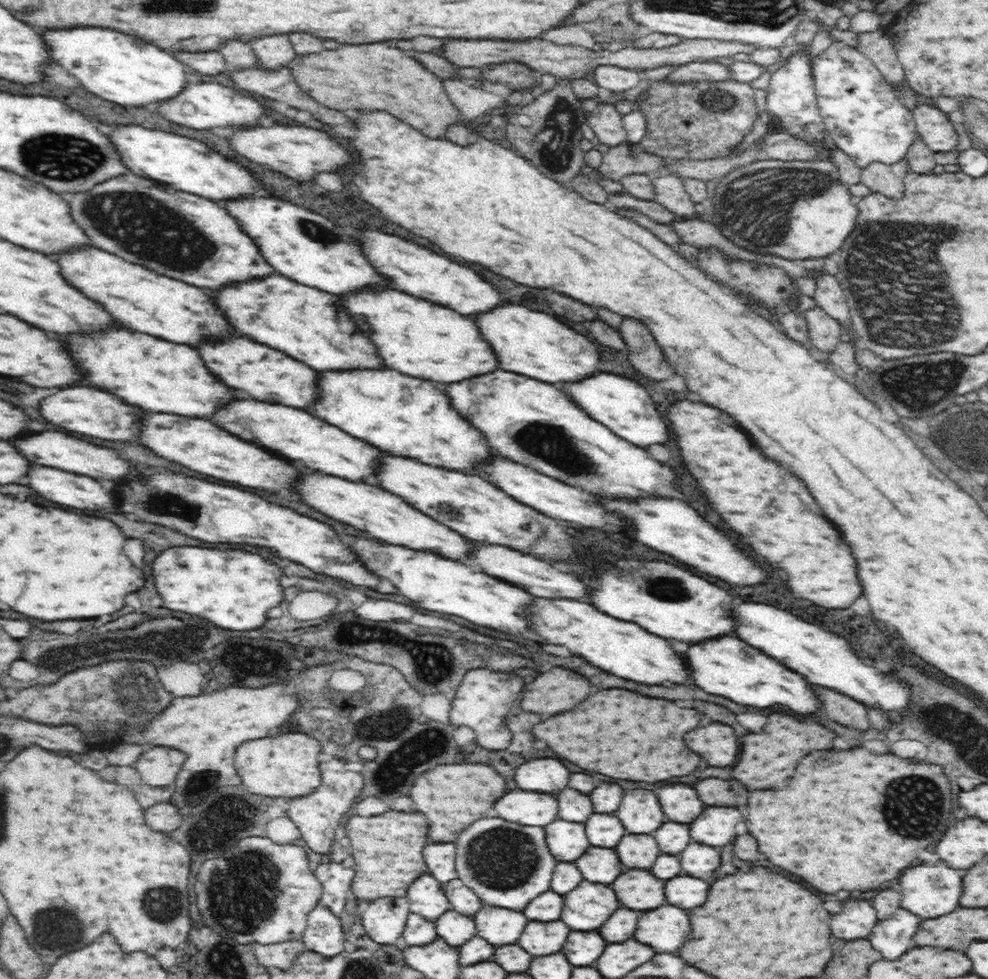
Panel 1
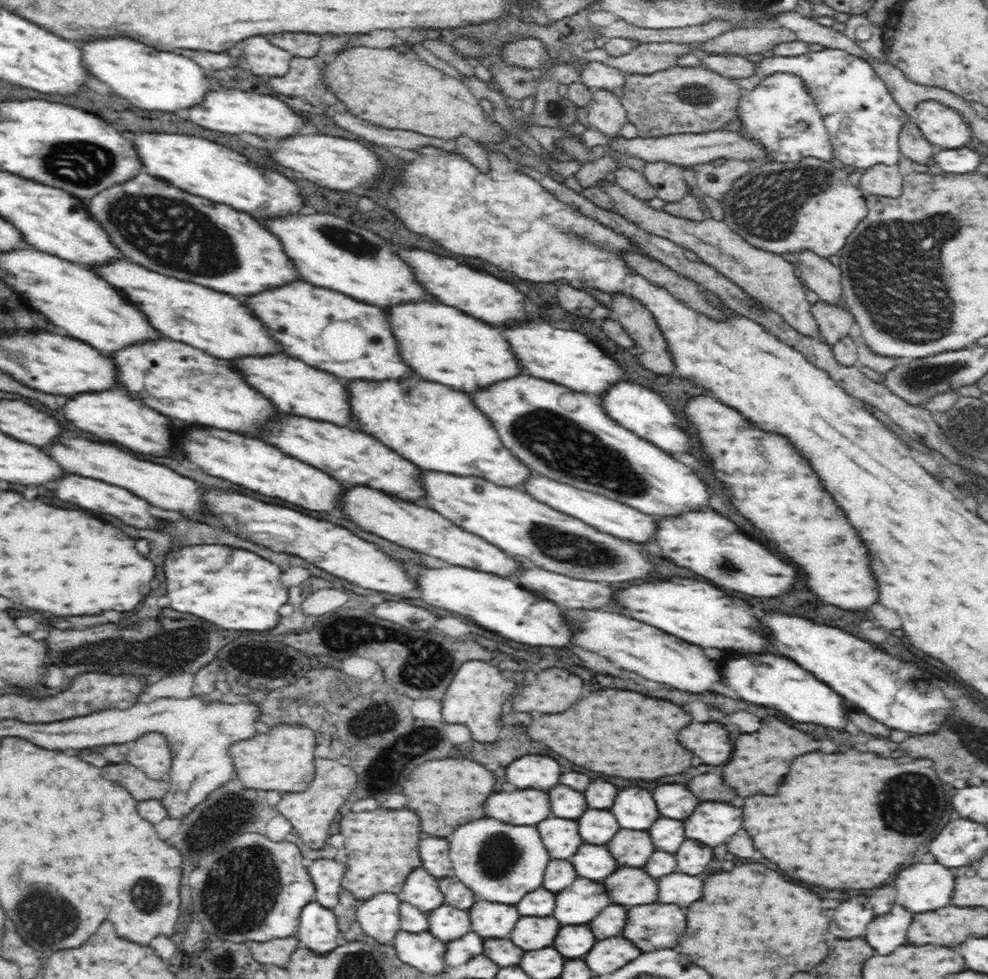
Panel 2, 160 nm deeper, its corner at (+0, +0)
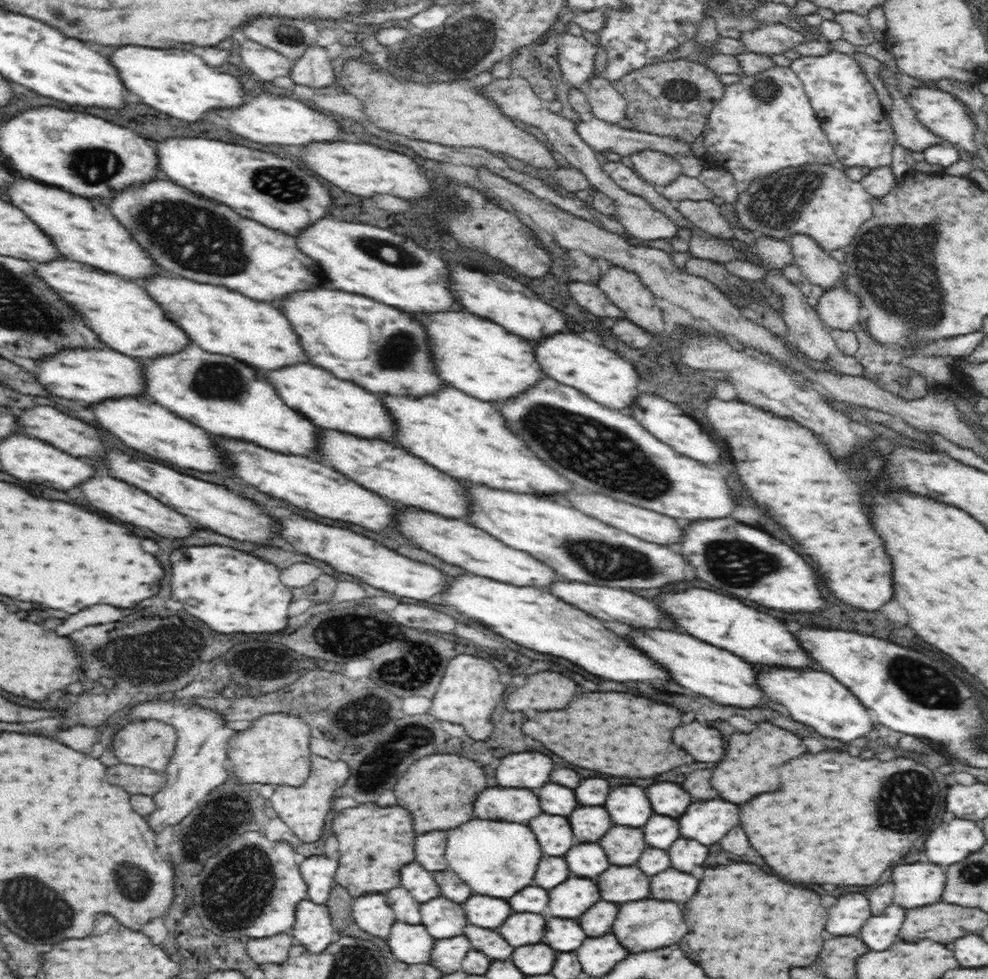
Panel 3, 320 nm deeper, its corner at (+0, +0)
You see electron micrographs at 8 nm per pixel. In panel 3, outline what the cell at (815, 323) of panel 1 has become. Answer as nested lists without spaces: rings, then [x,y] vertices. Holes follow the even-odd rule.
[[[837,286],[824,292],[815,310],[828,330],[852,330],[852,326],[862,320],[862,304],[853,291],[845,286]]]

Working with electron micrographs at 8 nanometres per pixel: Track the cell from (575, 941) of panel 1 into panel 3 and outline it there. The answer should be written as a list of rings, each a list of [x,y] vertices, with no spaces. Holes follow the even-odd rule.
[[[549,917],[546,922],[546,936],[543,942],[558,953],[576,952],[589,937],[579,926],[578,920]]]

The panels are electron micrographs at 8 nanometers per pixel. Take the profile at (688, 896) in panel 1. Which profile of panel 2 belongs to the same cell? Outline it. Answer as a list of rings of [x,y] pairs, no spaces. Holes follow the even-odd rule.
[[[670,874],[670,876],[664,876],[658,884],[660,884],[660,892],[658,892],[660,902],[666,902],[666,904],[690,906],[692,902],[702,898],[704,880],[698,876]]]

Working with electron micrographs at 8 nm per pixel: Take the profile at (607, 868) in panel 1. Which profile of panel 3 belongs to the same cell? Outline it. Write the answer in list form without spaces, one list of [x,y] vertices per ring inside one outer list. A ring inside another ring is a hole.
[[[580,844],[565,854],[572,876],[596,880],[608,870],[606,852],[598,844]]]

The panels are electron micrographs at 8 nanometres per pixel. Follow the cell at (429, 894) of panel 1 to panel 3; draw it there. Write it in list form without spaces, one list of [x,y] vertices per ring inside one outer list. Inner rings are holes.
[[[418,862],[402,868],[402,880],[400,886],[404,887],[410,896],[421,905],[433,901],[441,895],[438,883],[433,873],[426,870]]]

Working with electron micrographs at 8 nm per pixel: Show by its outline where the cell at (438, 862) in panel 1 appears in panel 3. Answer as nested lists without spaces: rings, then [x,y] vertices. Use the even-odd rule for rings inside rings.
[[[430,832],[416,838],[416,860],[431,873],[449,869],[444,860],[446,832]]]

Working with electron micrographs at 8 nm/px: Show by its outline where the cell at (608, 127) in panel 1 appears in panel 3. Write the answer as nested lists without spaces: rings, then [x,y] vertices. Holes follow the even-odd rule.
[[[604,77],[592,80],[584,87],[587,93],[587,101],[593,116],[606,124],[618,125],[625,119],[627,102],[625,98],[613,87],[612,83]]]

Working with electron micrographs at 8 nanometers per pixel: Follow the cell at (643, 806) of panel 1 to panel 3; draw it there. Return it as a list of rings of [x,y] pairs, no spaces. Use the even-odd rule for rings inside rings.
[[[620,786],[620,788],[612,790],[610,798],[606,802],[606,808],[608,808],[614,824],[620,824],[620,826],[640,828],[654,814],[646,792],[638,786]]]

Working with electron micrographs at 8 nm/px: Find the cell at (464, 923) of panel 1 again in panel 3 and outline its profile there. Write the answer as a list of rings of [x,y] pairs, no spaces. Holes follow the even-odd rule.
[[[442,895],[420,905],[420,914],[422,925],[435,940],[464,935],[468,926],[463,905],[456,904]]]

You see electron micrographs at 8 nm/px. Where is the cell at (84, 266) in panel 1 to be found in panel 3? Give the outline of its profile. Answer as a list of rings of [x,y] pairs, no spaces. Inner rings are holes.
[[[172,276],[142,278],[142,286],[152,302],[156,302],[168,320],[172,320],[190,342],[198,344],[210,354],[224,354],[240,362],[260,368],[280,368],[294,362],[304,362],[296,334],[290,330],[286,318],[270,304],[254,302],[242,294],[234,294],[222,286],[206,286]]]

